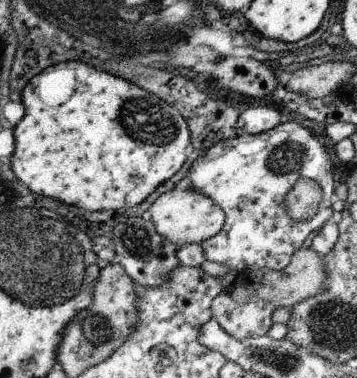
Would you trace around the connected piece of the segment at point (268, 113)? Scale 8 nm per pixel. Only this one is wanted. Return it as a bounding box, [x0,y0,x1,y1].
[238,106,286,136]

